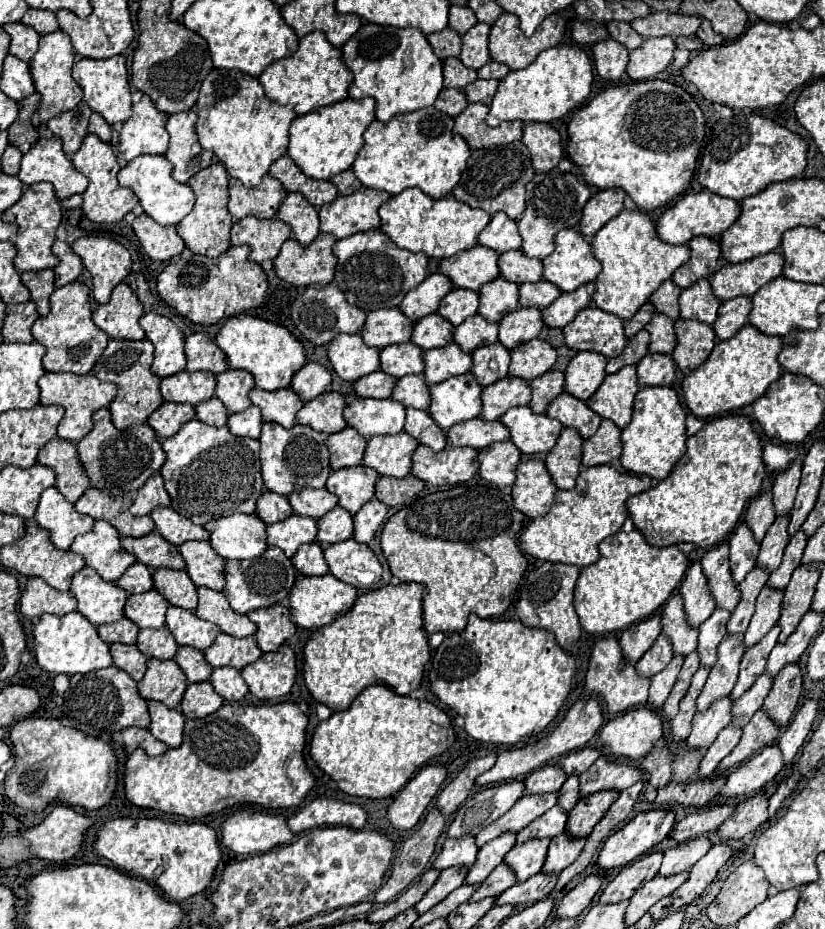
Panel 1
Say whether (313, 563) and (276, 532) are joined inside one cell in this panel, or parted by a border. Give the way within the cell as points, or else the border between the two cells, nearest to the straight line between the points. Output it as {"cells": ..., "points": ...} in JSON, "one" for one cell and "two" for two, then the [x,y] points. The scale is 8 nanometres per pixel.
{"cells":"two","points":[[290,558],[292,558],[293,555],[295,555],[297,549],[299,549],[301,545],[304,545],[305,543],[316,542]]}

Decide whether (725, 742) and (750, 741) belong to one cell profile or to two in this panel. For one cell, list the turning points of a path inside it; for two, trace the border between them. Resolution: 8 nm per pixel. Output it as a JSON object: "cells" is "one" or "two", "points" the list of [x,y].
{"cells":"two","points":[[714,774],[714,772],[717,770],[717,767],[719,766],[719,763],[721,763],[721,761],[739,744],[742,735],[742,728]]}

